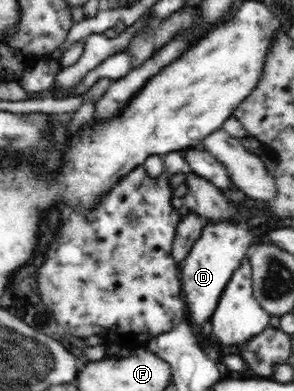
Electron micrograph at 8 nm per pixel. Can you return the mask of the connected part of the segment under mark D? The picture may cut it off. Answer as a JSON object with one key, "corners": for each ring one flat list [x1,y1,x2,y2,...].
{"corners":[[246,220,205,221,200,237,192,244,190,253,181,263,179,271,182,295,186,303,186,316,194,326,201,326,202,323,210,321,226,284,247,257,254,239,256,235]]}

